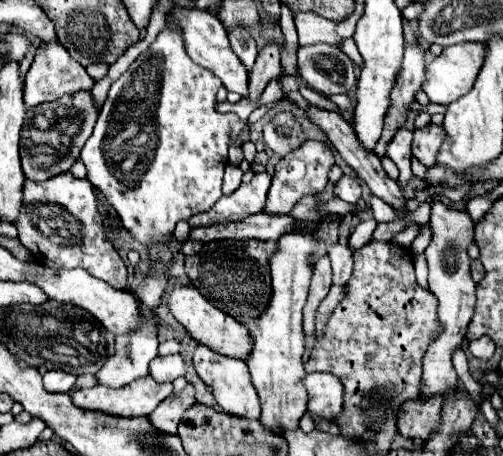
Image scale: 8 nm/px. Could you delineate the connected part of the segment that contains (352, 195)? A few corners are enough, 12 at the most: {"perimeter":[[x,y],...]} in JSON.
{"perimeter":[[343,174],[333,194],[355,204],[361,198],[357,178]]}

